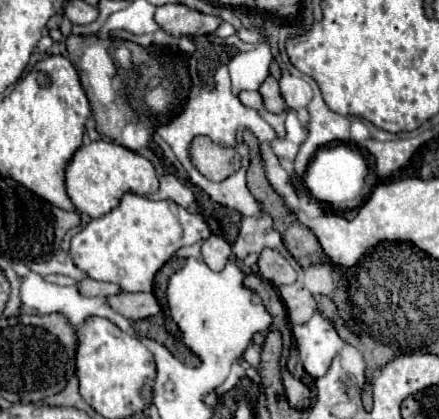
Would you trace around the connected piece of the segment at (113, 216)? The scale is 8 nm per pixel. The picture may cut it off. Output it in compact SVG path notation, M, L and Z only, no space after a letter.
M126 192L116 208L112 208L102 218L94 218L72 238L70 256L74 264L94 280L116 282L122 286L124 292L150 292L154 274L178 248L206 240L208 236L210 236L210 228L200 214L188 212L186 208L178 206L172 200L150 200L148 196Z

